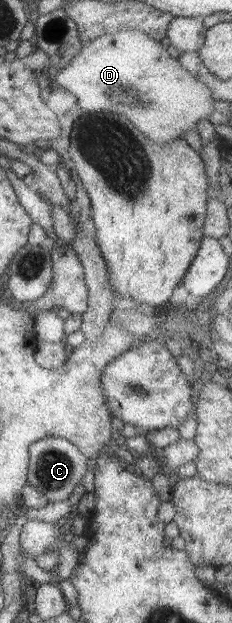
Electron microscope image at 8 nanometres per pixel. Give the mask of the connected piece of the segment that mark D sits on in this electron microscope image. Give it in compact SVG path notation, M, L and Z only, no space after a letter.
M118 30L102 34L80 48L80 52L62 68L56 76L56 84L74 95L77 105L84 113L108 111L124 116L144 136L158 145L183 139L184 130L196 128L196 122L206 119L215 101L210 88L192 79L180 66L177 58L171 58L160 40L148 38L142 30Z

